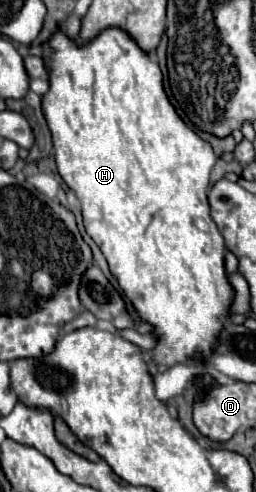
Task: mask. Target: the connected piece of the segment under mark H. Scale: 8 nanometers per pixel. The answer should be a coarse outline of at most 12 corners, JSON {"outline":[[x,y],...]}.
{"outline":[[124,29],[32,53],[84,227],[152,363],[194,363],[234,291],[218,159]]}

